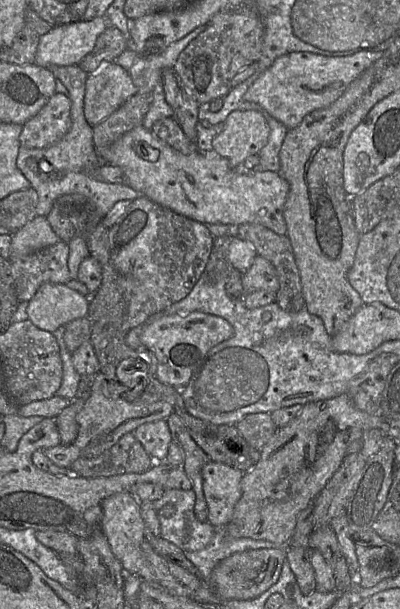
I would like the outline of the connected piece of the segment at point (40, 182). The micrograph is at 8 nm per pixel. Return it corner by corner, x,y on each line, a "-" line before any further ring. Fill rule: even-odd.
50,65
48,68
69,92
68,97
71,100
71,126
60,140
47,147
25,148
20,146
16,165
30,182
31,187
38,193
37,216
47,216
54,201
60,196
78,193
88,197
94,203
96,222
101,221
102,217
116,202
120,200
133,201
143,195
129,187
126,183
103,182
89,175
89,171
94,170
103,163
93,145
93,126
86,121
83,111
85,84
89,74
83,71
79,65
-
28,158
34,158
37,163
28,165
-
39,162
40,168
43,171
39,171

